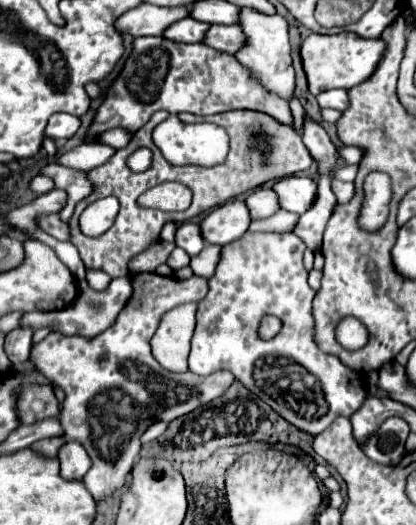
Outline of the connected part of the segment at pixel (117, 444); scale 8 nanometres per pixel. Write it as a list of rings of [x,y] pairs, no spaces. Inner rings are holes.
[[[137,274],[133,276],[133,288],[127,310],[121,310],[119,320],[103,334],[87,340],[81,336],[65,338],[51,332],[31,350],[37,370],[65,392],[65,402],[59,414],[65,436],[61,440],[35,442],[33,450],[43,456],[57,456],[57,450],[65,442],[75,440],[83,444],[93,460],[85,486],[97,502],[125,484],[139,454],[139,436],[149,424],[155,420],[171,422],[173,418],[193,412],[223,396],[235,380],[231,372],[213,372],[209,376],[175,374],[165,370],[151,354],[149,342],[161,316],[179,304],[201,302],[207,294],[205,278],[191,276],[189,280],[177,280],[159,274]]]

